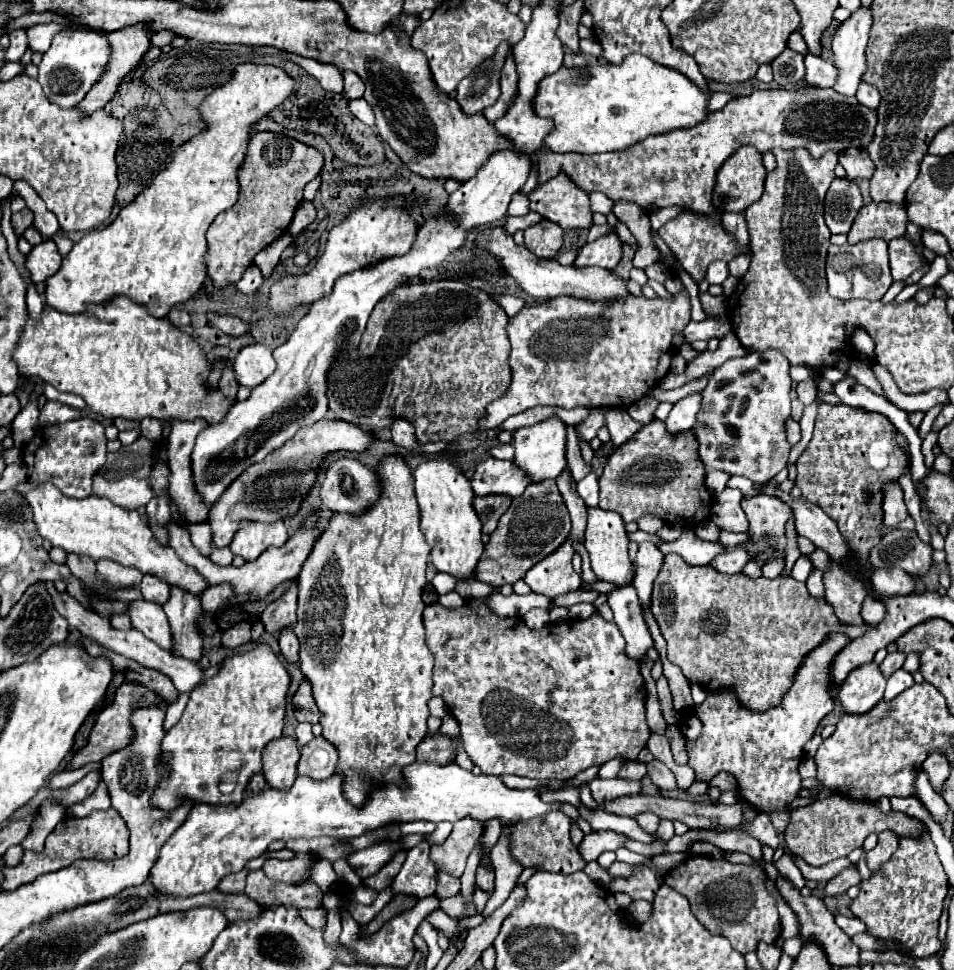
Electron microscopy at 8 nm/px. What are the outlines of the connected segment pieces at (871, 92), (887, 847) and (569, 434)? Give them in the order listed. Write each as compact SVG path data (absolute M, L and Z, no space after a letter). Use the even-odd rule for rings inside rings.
M866 82L860 84L860 88L858 88L858 92L856 92L856 98L858 98L858 102L860 102L862 106L866 106L866 108L870 108L870 110L876 110L878 104L880 104L880 94L878 94L878 90L876 90L874 86L866 84Z
M884 830L878 834L876 848L868 852L868 868L872 872L876 872L880 868L880 864L884 864L884 860L888 860L892 856L894 848L898 848L898 836L892 830Z
M566 426L566 470L572 474L574 480L582 480L582 476L590 472L590 466L580 456L580 446L574 426Z

